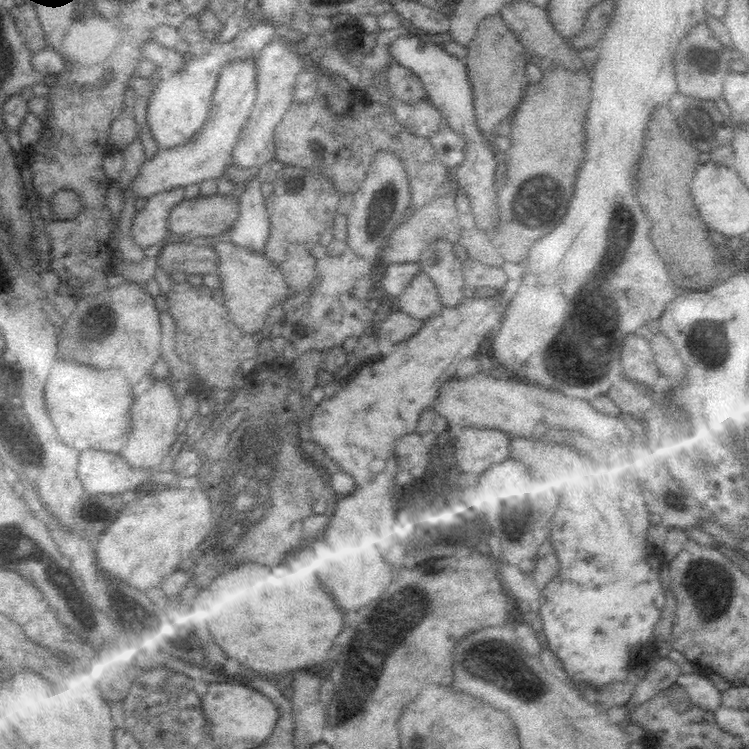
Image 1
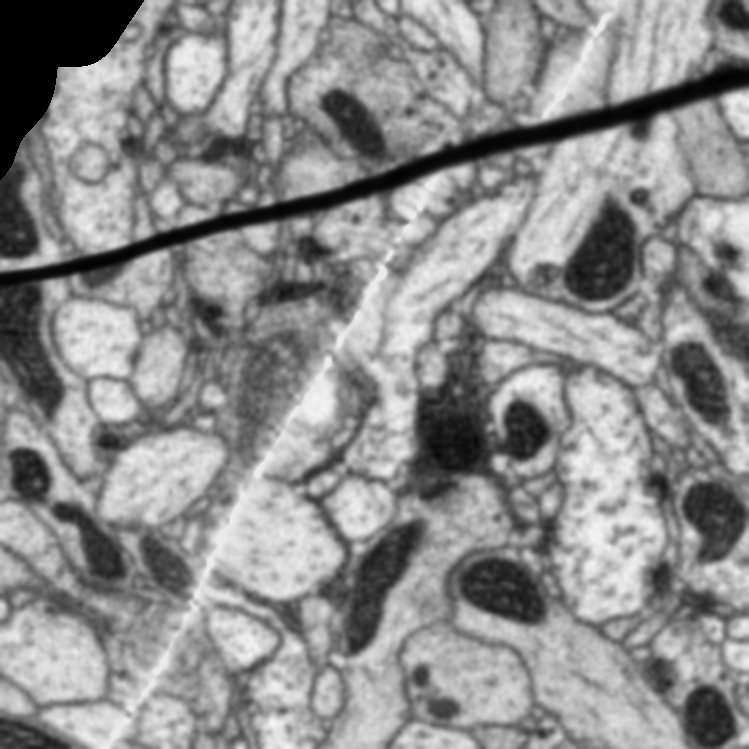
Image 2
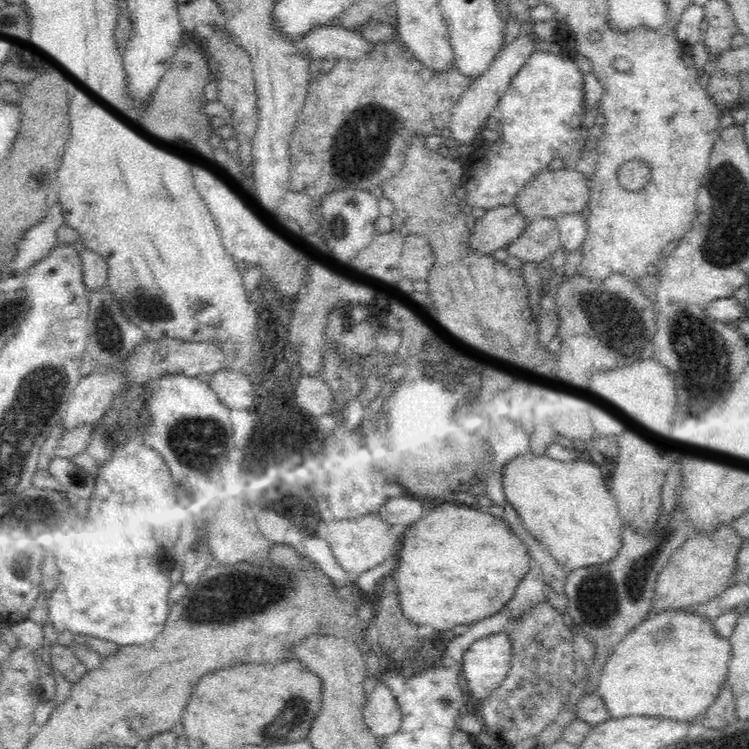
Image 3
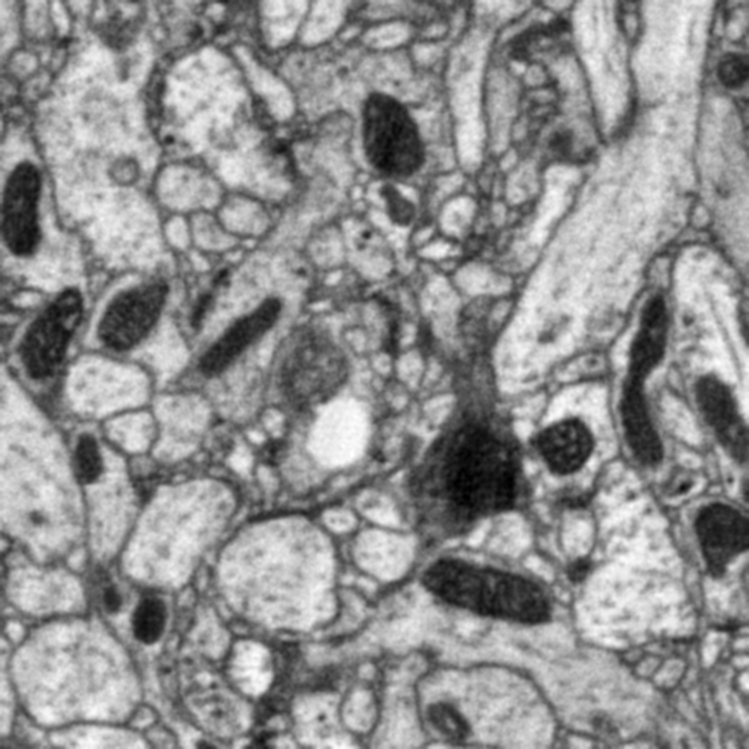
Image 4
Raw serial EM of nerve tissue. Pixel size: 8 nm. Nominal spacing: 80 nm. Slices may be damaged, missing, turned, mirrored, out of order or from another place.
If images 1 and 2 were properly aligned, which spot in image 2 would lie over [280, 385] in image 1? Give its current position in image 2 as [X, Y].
[294, 308]

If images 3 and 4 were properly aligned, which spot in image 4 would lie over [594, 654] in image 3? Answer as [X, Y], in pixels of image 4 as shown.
[151, 662]

